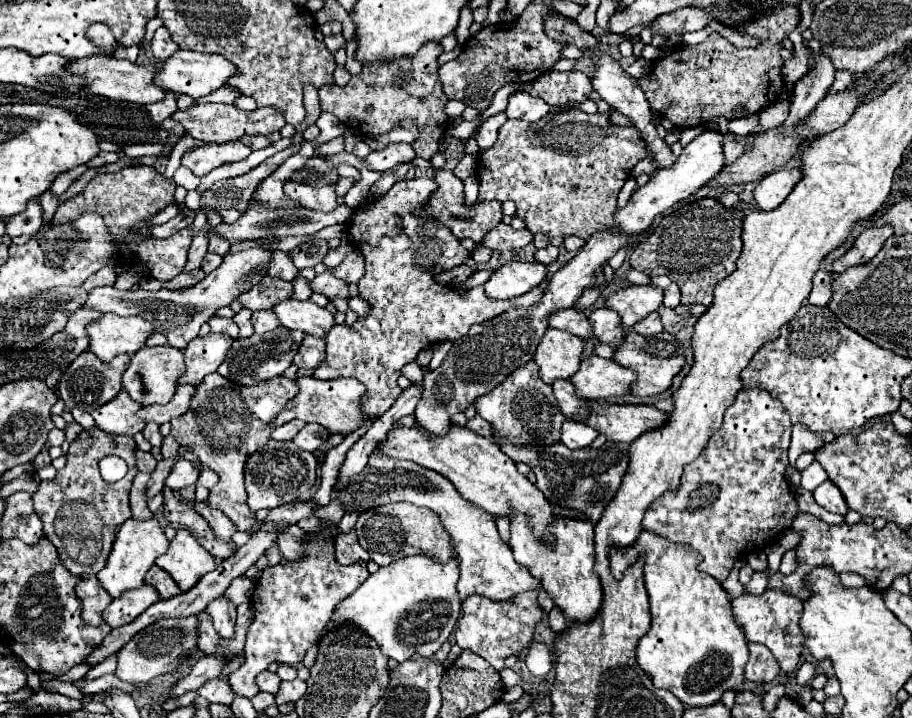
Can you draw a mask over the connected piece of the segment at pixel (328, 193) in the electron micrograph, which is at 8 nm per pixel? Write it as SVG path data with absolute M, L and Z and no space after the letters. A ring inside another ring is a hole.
M288 181L284 185L284 193L288 197L292 197L294 201L298 201L302 207L314 209L314 211L332 211L336 209L336 193L334 193L334 185L324 185L324 187L312 187L308 183L294 183Z

